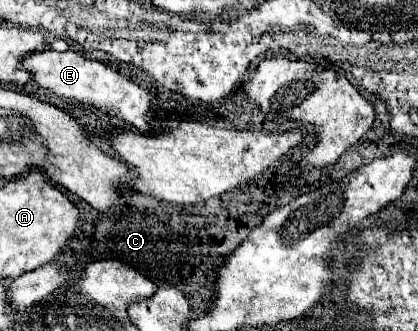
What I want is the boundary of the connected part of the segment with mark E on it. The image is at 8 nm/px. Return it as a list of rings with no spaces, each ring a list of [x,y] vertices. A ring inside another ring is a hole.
[[[46,48],[42,52],[26,56],[22,60],[22,66],[34,74],[36,84],[52,90],[58,96],[74,98],[82,104],[94,106],[94,108],[108,112],[108,114],[114,114],[114,116],[130,122],[132,126],[136,126],[142,132],[152,132],[152,128],[154,128],[152,118],[148,116],[148,112],[152,108],[150,92],[146,88],[142,88],[140,84],[124,78],[120,72],[104,66],[98,60],[88,60],[80,54],[56,52],[52,48]]]

